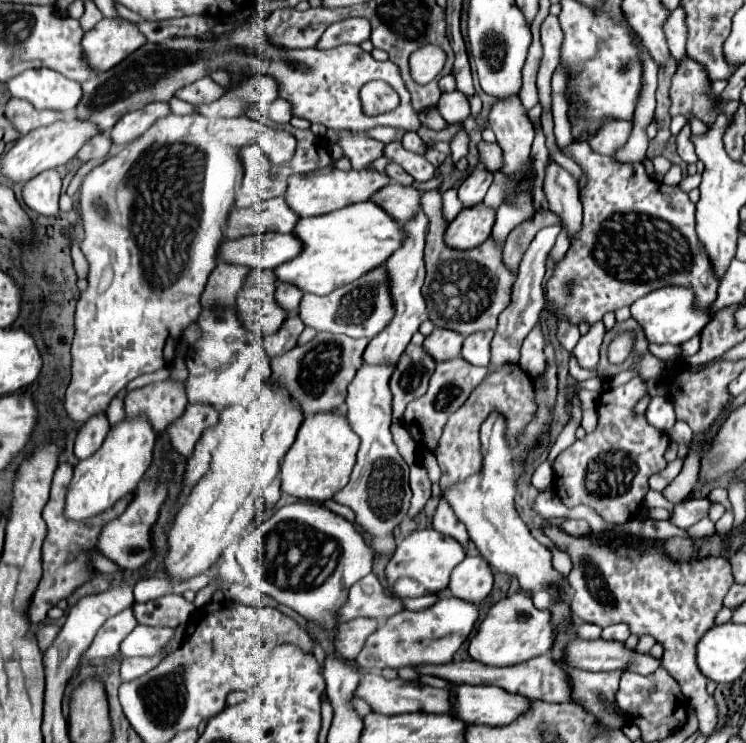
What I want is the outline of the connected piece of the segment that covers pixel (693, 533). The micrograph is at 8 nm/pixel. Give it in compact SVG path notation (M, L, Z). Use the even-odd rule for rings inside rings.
M702 519L698 523L694 523L690 529L686 529L690 537L708 537L708 535L714 535L714 523L710 519Z

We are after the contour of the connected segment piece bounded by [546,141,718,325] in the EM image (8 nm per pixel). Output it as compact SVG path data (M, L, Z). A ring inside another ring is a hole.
M574 141L560 151L576 161L586 175L586 185L580 189L584 225L566 257L554 267L554 275L546 285L546 295L550 297L550 305L546 305L546 309L550 309L552 315L568 315L574 325L582 319L586 323L596 323L606 311L630 305L638 297L664 285L692 287L696 293L696 307L708 307L716 299L718 279L712 275L712 263L708 263L708 255L704 255L704 247L700 247L700 241L696 239L696 205L688 199L688 193L684 193L678 185L670 187L654 181L642 163L616 163L612 157L596 155L586 141Z

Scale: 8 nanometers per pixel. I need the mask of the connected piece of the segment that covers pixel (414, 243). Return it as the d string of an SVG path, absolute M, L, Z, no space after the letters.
M420 211L420 215L416 215L416 219L410 219L408 223L404 223L404 231L408 231L408 239L404 239L404 245L400 245L400 249L396 249L386 261L388 275L390 275L390 293L394 297L396 315L386 325L386 329L380 331L368 343L368 347L364 351L364 361L366 363L390 363L390 365L396 365L400 355L406 351L412 335L428 319L426 303L424 303L424 297L420 293L420 287L422 287L424 277L426 277L424 239L426 239L426 231L428 231L428 217Z

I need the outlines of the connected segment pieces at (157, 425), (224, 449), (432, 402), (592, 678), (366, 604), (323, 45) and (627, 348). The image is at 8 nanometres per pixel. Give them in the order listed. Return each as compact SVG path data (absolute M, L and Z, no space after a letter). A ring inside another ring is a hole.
M168 377L164 381L128 391L124 397L124 405L128 417L144 413L152 423L154 431L162 433L172 421L176 421L184 413L184 407L188 405L184 381L176 383Z
M266 383L246 415L240 421L228 423L218 449L212 451L208 475L196 483L170 529L170 553L166 557L170 579L190 579L192 575L206 573L224 549L246 533L256 515L254 501L280 473L282 457L294 443L302 419L304 413L296 411L296 403L280 387Z
M450 359L444 363L436 365L436 371L430 379L430 387L428 391L414 399L408 407L406 407L406 429L412 435L412 439L418 443L418 451L434 451L434 447L438 445L438 439L442 435L442 427L448 421L448 415L452 415L470 395L470 391L486 377L486 367L472 367L472 363L468 363L466 359Z
M566 667L566 671L572 679L574 695L576 695L578 701L582 701L584 711L592 713L606 727L622 727L624 725L624 721L620 717L610 715L606 711L606 707L602 707L600 701L598 701L598 695L604 695L606 699L614 701L616 687L618 687L622 671L588 673L588 671L580 671L580 669L574 669L574 667Z
M370 573L352 585L348 601L340 609L340 619L342 621L356 619L356 617L388 619L402 609L404 609L404 603L398 597L386 595L376 575Z
M344 19L332 23L318 41L318 49L332 49L338 45L360 45L370 37L370 23L368 19Z
M622 331L612 340L608 348L608 360L612 364L623 362L632 353L634 345L634 333Z

